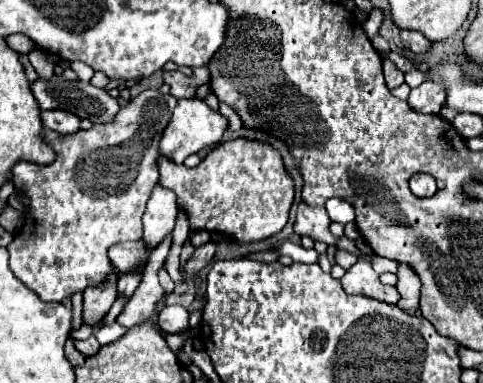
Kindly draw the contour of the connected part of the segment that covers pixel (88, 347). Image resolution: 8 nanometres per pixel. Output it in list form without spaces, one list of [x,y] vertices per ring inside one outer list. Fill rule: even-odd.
[[[90,337],[90,339],[86,339],[86,341],[76,341],[76,349],[78,349],[80,353],[84,353],[86,357],[92,357],[92,355],[98,353],[100,343],[96,341],[96,337]]]

